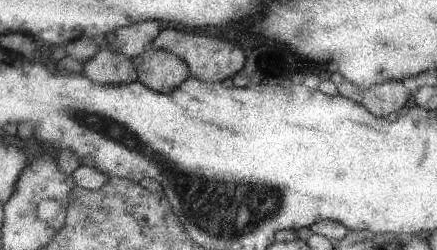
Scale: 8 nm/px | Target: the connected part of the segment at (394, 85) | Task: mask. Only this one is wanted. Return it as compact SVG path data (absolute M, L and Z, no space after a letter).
M336 74L334 82L338 84L340 95L363 104L372 114L378 114L378 117L388 117L400 110L408 104L412 96L401 81L384 82L372 88L360 88L352 84L346 76Z

